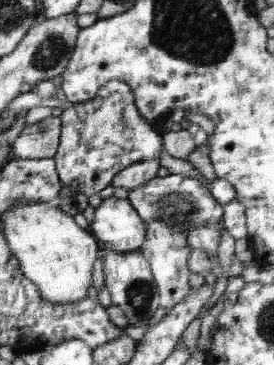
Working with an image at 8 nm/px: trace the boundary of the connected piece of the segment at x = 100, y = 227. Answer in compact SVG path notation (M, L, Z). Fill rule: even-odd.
M111 196L95 208L89 227L108 250L139 252L147 242L149 228L128 199Z

